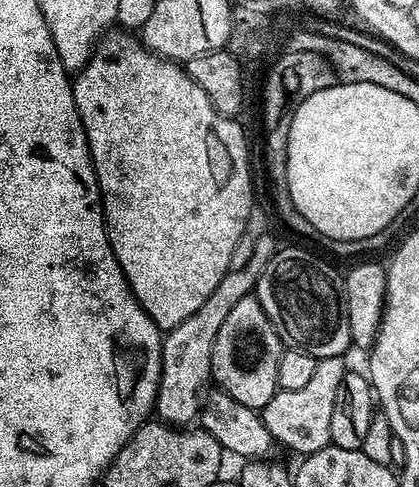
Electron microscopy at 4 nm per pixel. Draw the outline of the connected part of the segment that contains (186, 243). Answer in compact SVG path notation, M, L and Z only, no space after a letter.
M107 32L98 39L94 54L83 70L77 71L73 79L74 99L82 126L86 129L86 143L90 145L90 159L94 162L94 171L98 177L98 191L102 193L102 215L106 217L106 235L112 252L124 272L126 282L134 298L146 310L146 315L158 325L159 331L171 330L176 324L188 320L208 296L212 288L230 270L232 248L236 240L247 233L246 221L250 218L250 209L254 206L254 186L250 183L250 158L246 155L246 134L242 126L233 117L222 114L208 100L208 96L188 75L179 63L168 58L160 58L146 49L141 41L130 32Z

